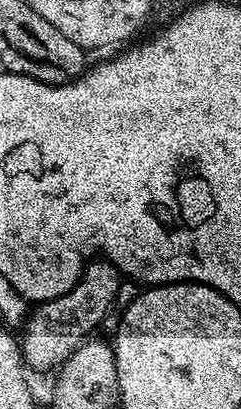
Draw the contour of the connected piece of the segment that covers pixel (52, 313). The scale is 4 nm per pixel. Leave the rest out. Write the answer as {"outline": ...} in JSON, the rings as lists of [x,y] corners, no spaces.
{"outline":[[[96,258],[85,267],[84,275],[81,276],[79,282],[69,292],[53,300],[48,300],[45,304],[36,304],[27,317],[24,337],[20,336],[18,340],[20,355],[25,365],[29,369],[52,367],[52,369],[55,369],[57,366],[63,364],[78,345],[83,344],[85,340],[95,333],[92,331],[96,327],[101,327],[105,323],[107,312],[111,310],[112,303],[115,302],[115,296],[118,294],[121,281],[120,271],[110,261]]]}

